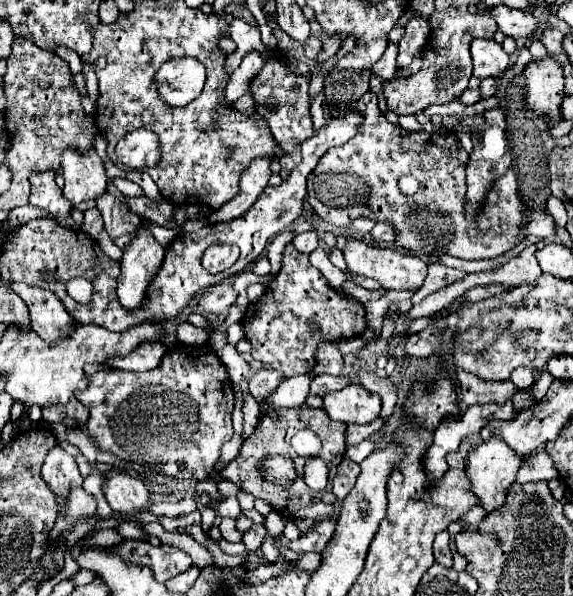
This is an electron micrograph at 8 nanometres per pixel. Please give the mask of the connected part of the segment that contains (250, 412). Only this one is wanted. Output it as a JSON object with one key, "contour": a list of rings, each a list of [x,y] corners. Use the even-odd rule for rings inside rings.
{"contour":[[[242,392],[242,398],[244,398],[244,404],[242,404],[242,414],[244,414],[244,432],[242,432],[242,438],[248,438],[254,432],[254,428],[258,426],[260,404],[254,400],[254,396],[250,392]]]}

